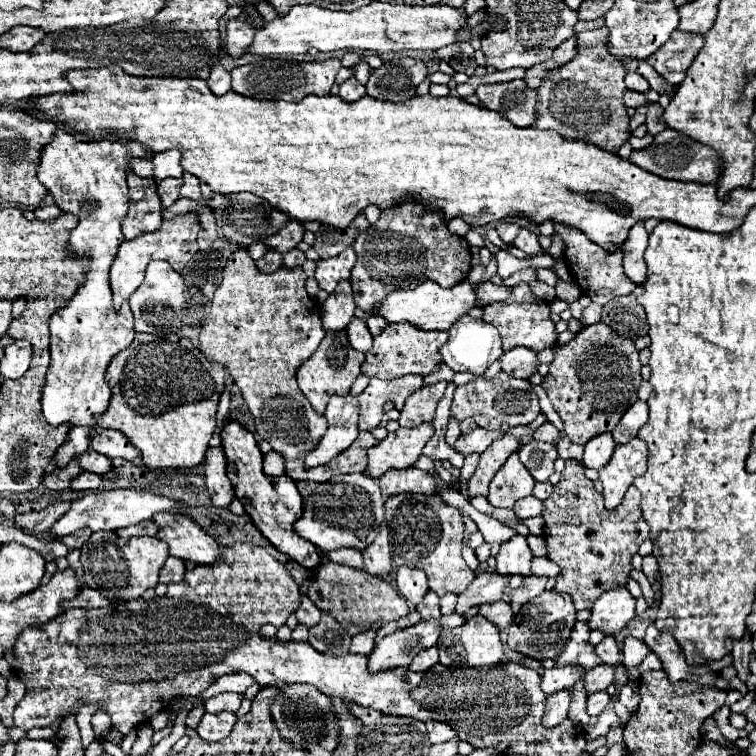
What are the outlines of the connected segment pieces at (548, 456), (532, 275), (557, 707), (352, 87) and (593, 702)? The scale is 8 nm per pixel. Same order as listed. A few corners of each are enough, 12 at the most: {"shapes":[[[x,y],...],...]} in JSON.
{"shapes":[[[529,440],[519,458],[537,482],[553,474],[557,448]],[[525,268],[513,273],[503,285],[510,288],[520,282],[537,280],[536,268]],[[571,690],[547,696],[543,724],[553,728],[567,718]],[[349,78],[339,86],[345,102],[365,96],[365,86],[357,78]],[[595,692],[587,698],[587,714],[599,716],[611,702],[607,692]]]}

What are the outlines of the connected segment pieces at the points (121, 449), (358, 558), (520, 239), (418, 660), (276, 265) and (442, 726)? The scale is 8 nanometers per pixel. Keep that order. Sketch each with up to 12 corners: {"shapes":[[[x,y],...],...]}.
{"shapes":[[[97,428],[91,448],[107,458],[135,460],[137,448],[117,430]],[[354,548],[328,553],[328,558],[353,568],[363,568],[363,553]],[[521,228],[513,242],[525,254],[539,254],[543,248],[537,234]],[[437,648],[421,650],[409,664],[413,672],[425,672],[437,664]],[[269,252],[257,262],[269,272],[283,266],[283,252]],[[427,720],[431,744],[447,742],[455,730],[445,722]]]}

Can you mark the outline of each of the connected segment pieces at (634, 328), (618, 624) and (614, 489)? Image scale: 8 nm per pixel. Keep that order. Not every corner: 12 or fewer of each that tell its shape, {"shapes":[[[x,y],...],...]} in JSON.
{"shapes":[[[637,294],[613,298],[601,320],[621,338],[647,334]],[[627,586],[607,590],[591,608],[589,626],[615,634],[635,618]],[[641,438],[615,446],[599,470],[607,510],[647,470]]]}

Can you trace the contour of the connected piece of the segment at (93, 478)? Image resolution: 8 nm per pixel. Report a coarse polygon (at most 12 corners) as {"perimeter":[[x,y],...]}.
{"perimeter":[[81,472],[71,480],[71,490],[97,490],[101,476]]}

